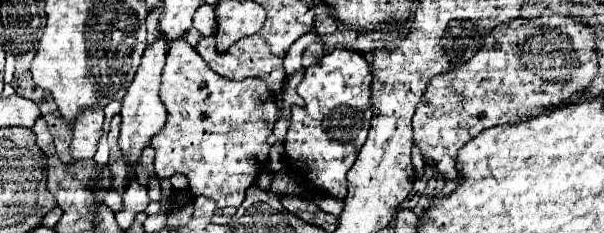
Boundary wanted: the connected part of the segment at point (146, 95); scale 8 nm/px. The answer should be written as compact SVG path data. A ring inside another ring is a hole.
M159 32L157 38L153 40L153 44L143 52L139 70L131 82L131 86L127 88L127 94L123 98L123 106L121 106L121 134L119 134L119 146L123 150L123 154L127 156L127 160L131 162L131 166L139 160L141 150L149 144L149 138L155 136L167 118L167 110L163 106L163 100L159 96L159 88L161 88L161 72L165 66L165 58L167 58L167 50L169 50L169 40Z

